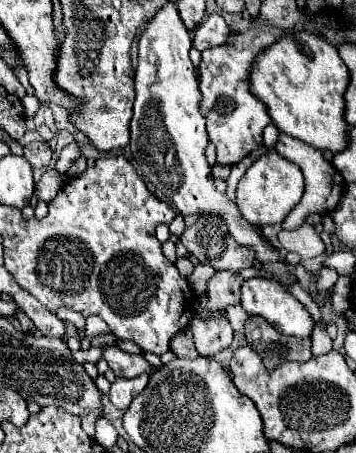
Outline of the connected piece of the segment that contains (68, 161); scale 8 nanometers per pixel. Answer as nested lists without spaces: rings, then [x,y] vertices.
[[[78,143],[66,145],[66,147],[60,151],[60,157],[58,157],[58,161],[56,161],[56,169],[58,169],[60,173],[66,173],[66,171],[70,169],[70,165],[72,165],[80,155],[82,155],[82,153],[80,153]]]

